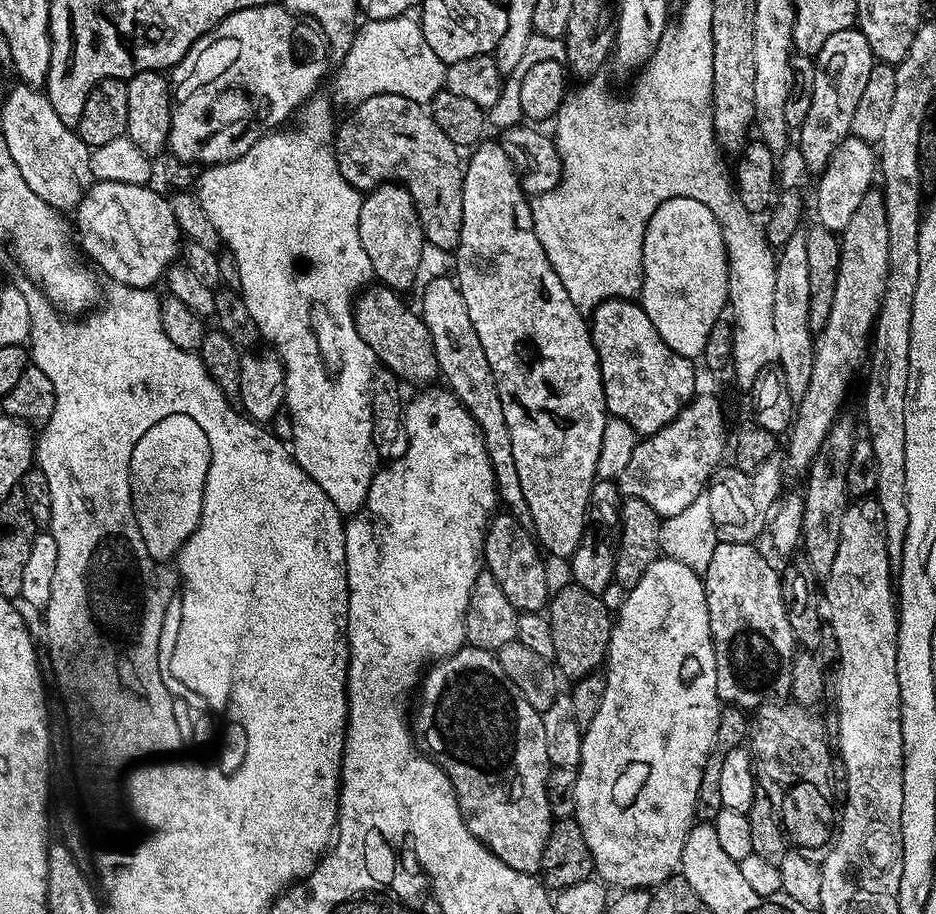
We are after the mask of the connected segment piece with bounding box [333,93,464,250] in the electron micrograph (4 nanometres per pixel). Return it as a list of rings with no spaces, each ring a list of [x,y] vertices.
[[[384,93],[367,98],[364,104],[359,107],[353,107],[351,109],[350,117],[344,121],[341,126],[335,129],[333,137],[333,152],[336,158],[336,165],[342,173],[342,178],[346,180],[350,185],[354,186],[359,192],[369,192],[378,184],[387,184],[389,182],[399,182],[404,185],[406,191],[410,194],[410,198],[414,202],[416,207],[416,213],[420,219],[420,229],[424,231],[424,239],[429,245],[432,244],[436,248],[448,248],[448,250],[455,250],[460,245],[460,235],[462,234],[462,190],[464,189],[464,173],[462,171],[462,156],[458,153],[458,145],[454,142],[450,142],[450,138],[446,138],[446,134],[442,134],[442,130],[432,120],[431,111],[425,105],[419,104],[417,101],[412,101],[406,96],[400,96],[400,94]]]

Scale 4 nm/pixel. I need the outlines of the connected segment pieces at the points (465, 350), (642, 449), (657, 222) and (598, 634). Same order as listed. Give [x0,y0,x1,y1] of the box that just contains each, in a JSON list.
[[418,275,527,518],[618,394,730,518],[640,196,729,360],[548,582,614,679]]

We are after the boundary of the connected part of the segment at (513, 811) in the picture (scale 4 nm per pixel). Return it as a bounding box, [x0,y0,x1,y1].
[418,646,554,874]

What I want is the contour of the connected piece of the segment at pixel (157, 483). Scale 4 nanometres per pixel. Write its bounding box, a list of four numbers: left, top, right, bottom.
[129,423,208,560]

